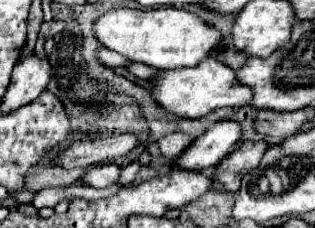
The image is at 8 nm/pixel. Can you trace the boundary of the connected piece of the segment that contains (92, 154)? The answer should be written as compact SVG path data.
M129 132L97 138L91 142L73 142L67 150L61 152L59 164L65 168L75 168L75 166L91 168L99 162L101 164L111 162L131 154L137 144L139 140L135 138L135 134L129 134Z

